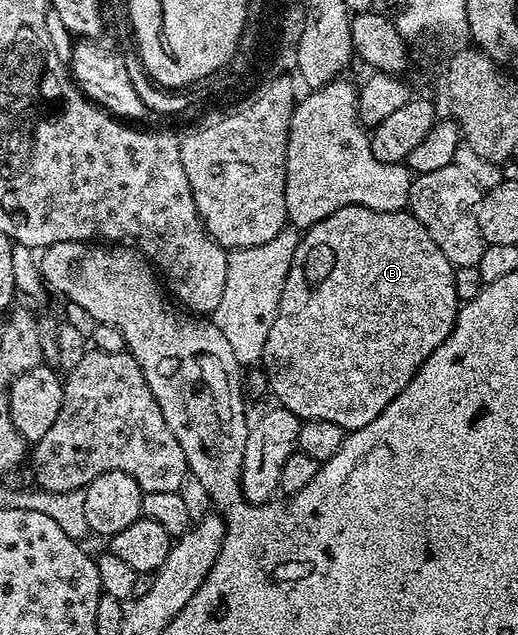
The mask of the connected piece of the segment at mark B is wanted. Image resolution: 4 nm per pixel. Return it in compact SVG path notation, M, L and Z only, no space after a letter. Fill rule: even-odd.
M350 204L344 208L338 208L329 218L319 220L311 228L302 233L301 242L293 254L293 262L289 266L289 274L285 278L285 286L281 290L281 302L277 306L277 318L273 318L273 326L269 329L269 338L265 341L265 350L261 361L262 371L265 373L265 384L276 396L278 403L288 408L293 414L299 416L300 421L313 418L325 418L325 422L337 422L344 430L354 430L361 426L369 426L405 386L419 373L419 368L449 338L449 334L455 329L455 319L459 317L461 302L457 298L457 286L455 285L455 265L441 254L437 242L421 226L418 218L411 215L410 211L378 212L369 210L365 206Z

